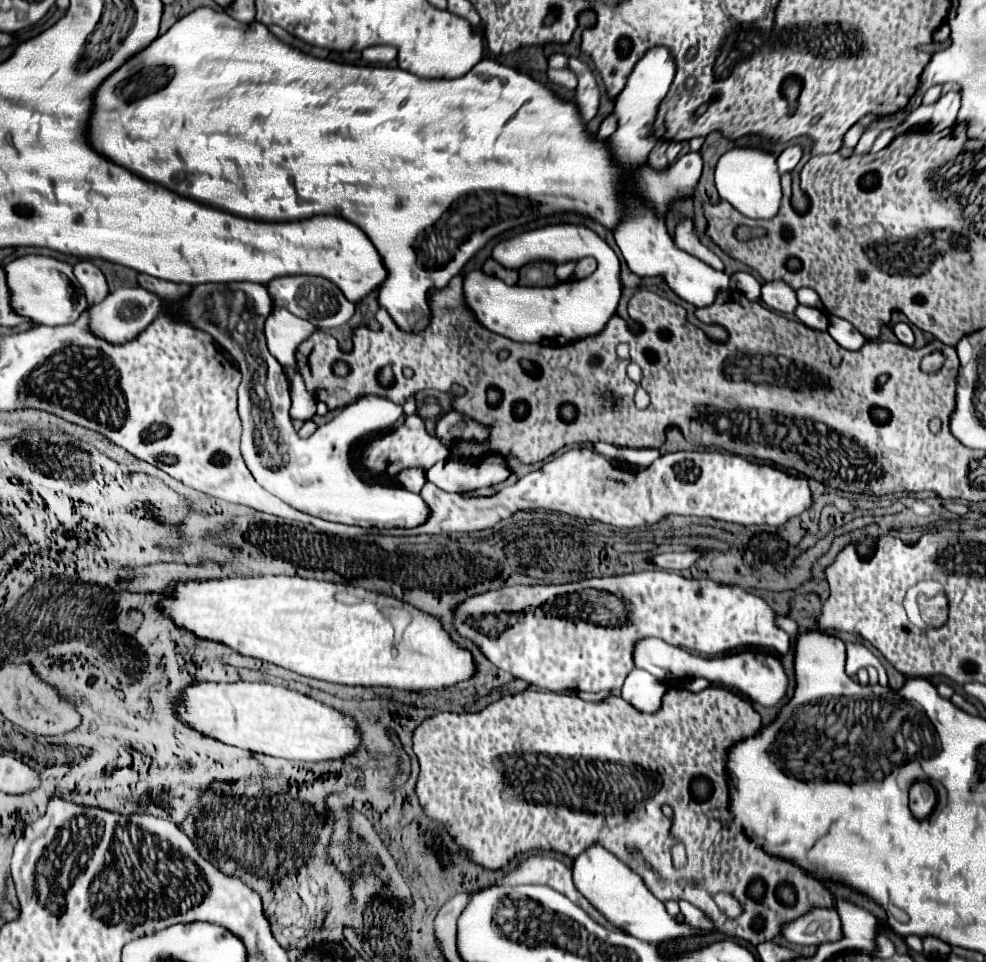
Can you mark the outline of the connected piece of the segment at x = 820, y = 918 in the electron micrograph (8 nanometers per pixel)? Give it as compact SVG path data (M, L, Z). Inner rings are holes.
M812 909L796 919L792 925L784 925L782 935L796 945L822 945L826 941L842 939L840 917L836 909Z

